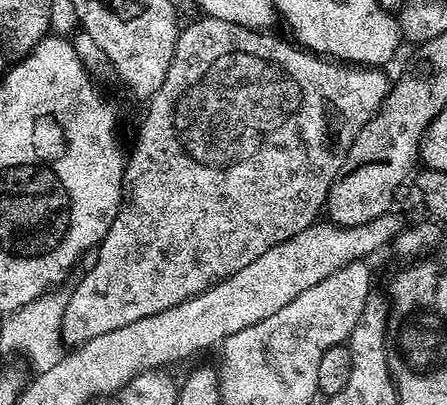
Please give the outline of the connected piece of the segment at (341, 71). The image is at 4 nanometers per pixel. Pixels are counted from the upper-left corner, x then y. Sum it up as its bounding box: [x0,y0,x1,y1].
[61,16,390,346]

